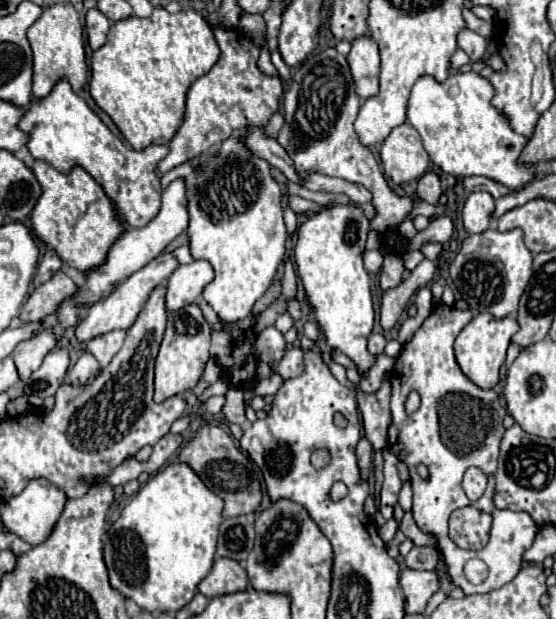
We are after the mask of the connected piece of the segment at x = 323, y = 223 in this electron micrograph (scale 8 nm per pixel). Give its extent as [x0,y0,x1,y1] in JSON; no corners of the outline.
[295,204,375,378]

